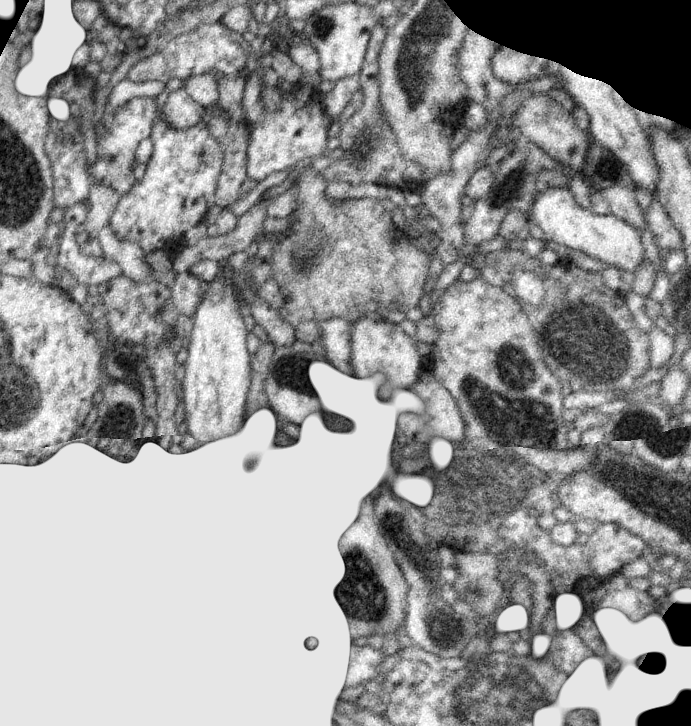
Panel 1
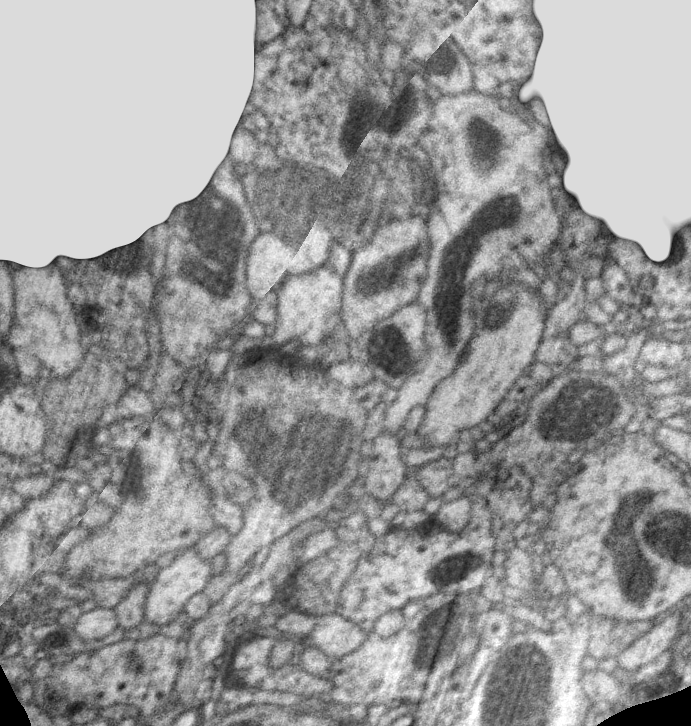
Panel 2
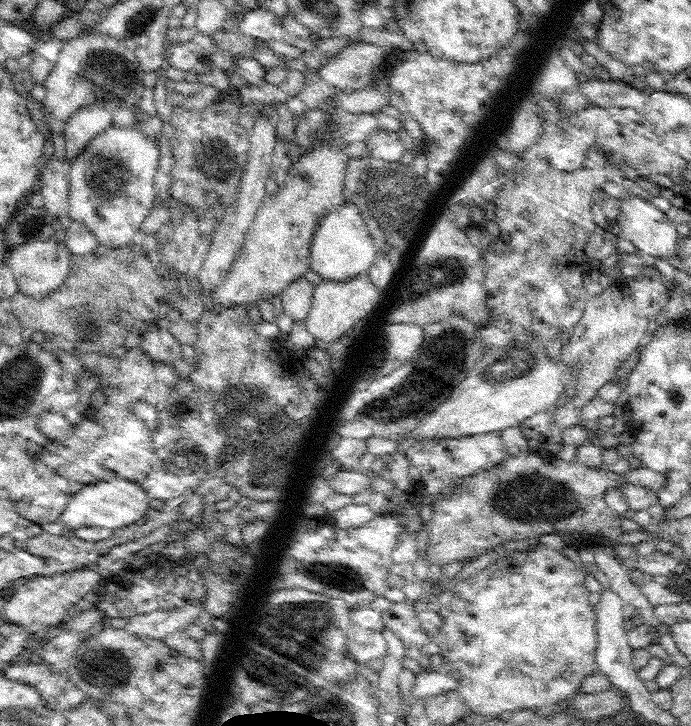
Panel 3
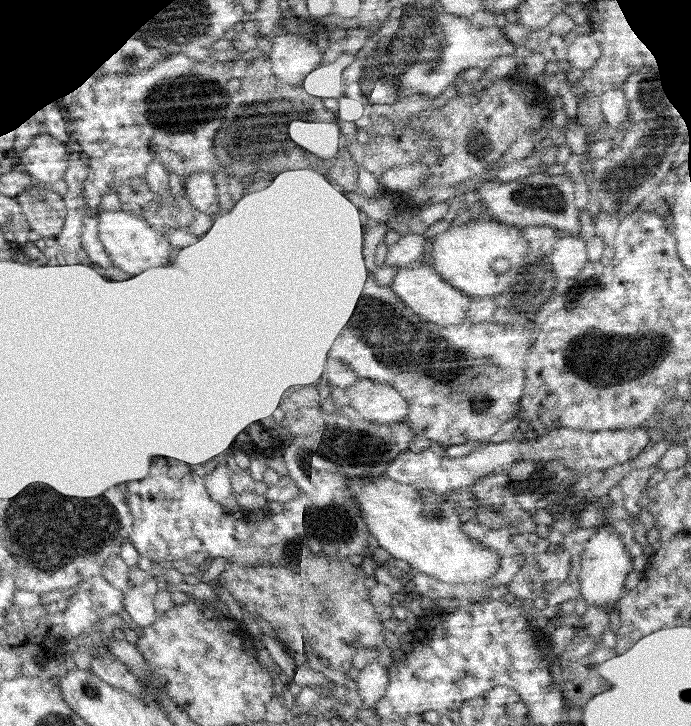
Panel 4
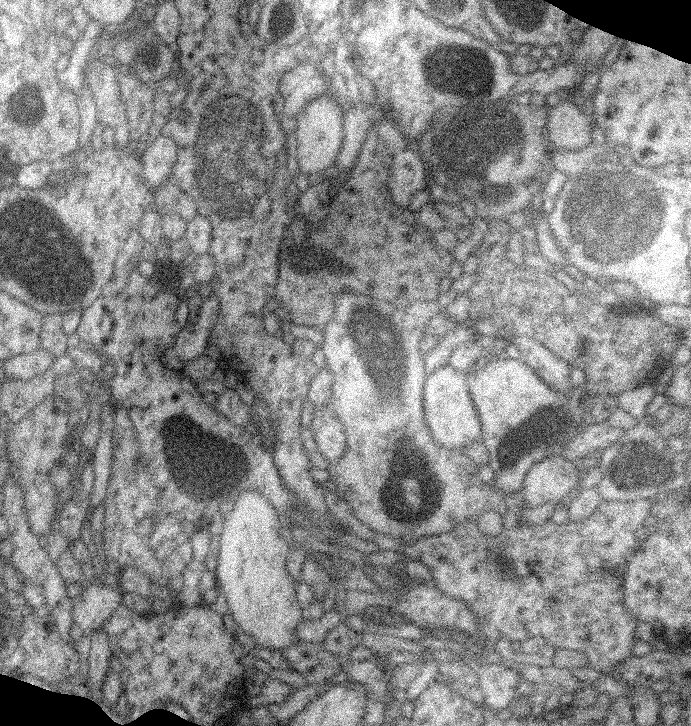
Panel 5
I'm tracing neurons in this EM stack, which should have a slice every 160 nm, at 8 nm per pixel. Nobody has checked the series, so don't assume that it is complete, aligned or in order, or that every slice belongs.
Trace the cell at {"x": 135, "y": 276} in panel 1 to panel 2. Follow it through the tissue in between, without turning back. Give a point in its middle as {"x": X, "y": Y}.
{"x": 453, "y": 517}

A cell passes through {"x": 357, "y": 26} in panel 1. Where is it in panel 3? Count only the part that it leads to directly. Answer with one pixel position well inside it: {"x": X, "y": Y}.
{"x": 113, "y": 504}

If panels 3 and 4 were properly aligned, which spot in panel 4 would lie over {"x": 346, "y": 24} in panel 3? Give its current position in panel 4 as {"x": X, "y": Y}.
{"x": 652, "y": 159}

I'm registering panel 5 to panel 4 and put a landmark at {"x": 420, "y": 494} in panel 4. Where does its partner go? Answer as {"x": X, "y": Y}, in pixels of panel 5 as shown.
{"x": 281, "y": 512}

